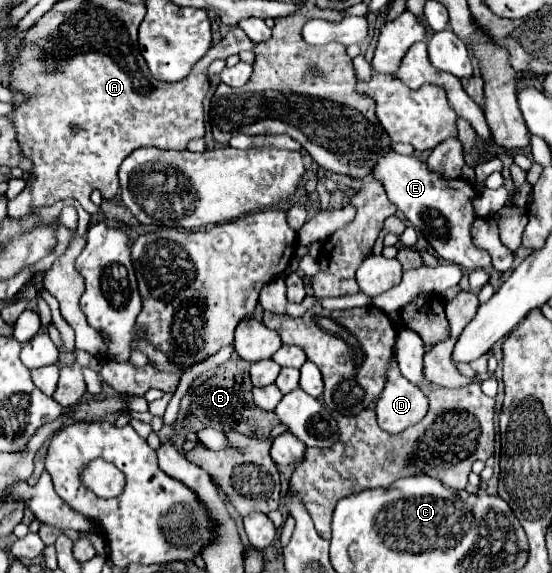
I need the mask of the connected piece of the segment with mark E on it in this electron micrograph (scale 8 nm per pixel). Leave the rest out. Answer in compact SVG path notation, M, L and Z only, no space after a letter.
M391 152L375 166L373 176L385 184L389 200L407 216L407 220L427 238L429 246L447 262L453 264L483 264L481 268L491 268L491 256L487 250L473 244L471 228L477 220L473 198L477 196L471 182L463 178L443 178L429 166L413 156L401 156Z

